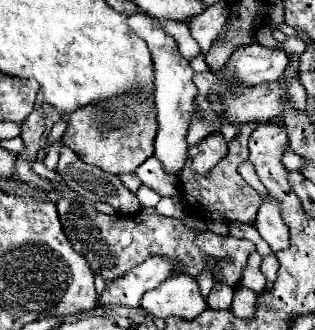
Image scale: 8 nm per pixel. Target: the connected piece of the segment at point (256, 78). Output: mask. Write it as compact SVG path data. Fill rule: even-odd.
M254 43L236 49L224 67L232 69L232 77L236 77L236 81L244 81L244 85L262 85L278 81L286 65L288 55L284 51L274 51Z

